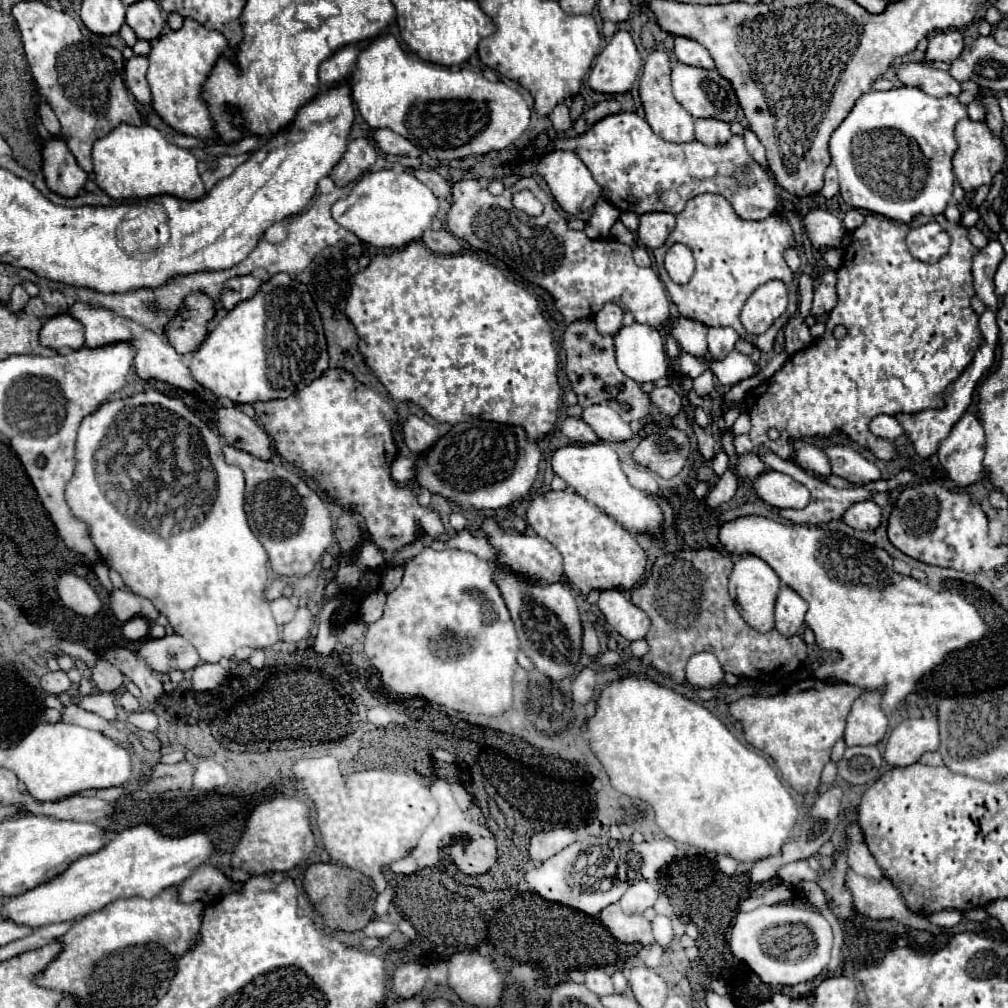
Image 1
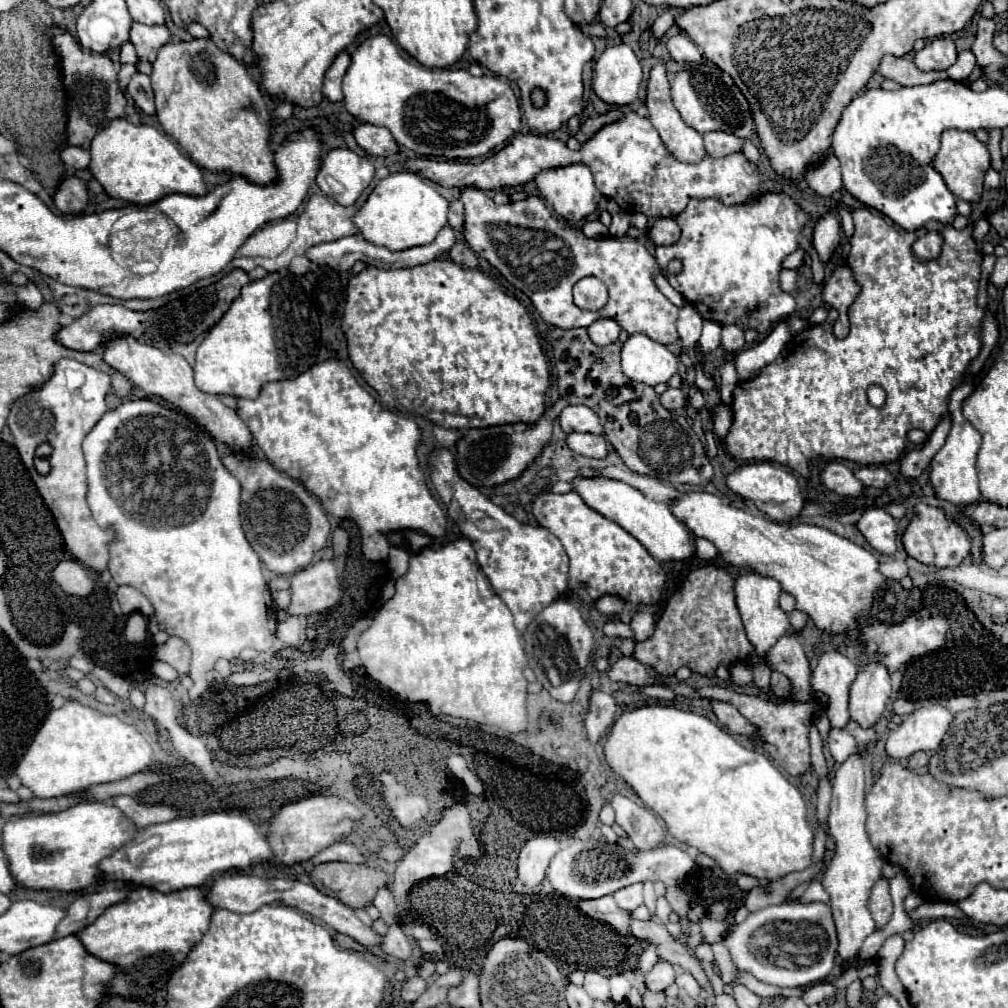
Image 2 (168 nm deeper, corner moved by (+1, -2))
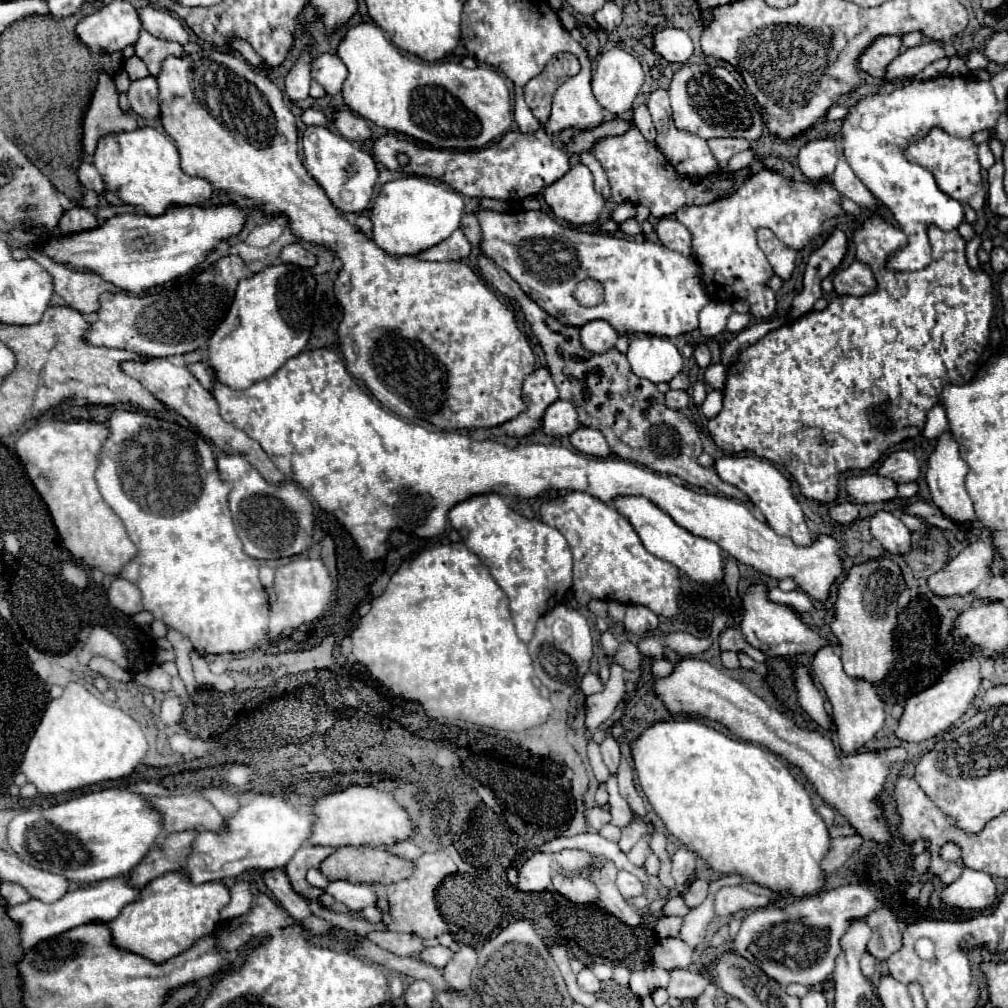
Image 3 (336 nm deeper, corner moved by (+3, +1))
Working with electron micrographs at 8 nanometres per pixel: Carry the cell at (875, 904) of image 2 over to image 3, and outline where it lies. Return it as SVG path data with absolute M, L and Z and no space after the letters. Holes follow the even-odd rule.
M884 906L884 908L872 910L866 916L866 922L872 928L872 938L868 940L868 952L876 960L886 960L890 954L900 950L902 934L898 932L896 914L892 912L892 908Z

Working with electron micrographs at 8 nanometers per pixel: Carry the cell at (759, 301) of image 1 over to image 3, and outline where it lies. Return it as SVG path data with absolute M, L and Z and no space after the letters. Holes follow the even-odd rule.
M732 312L730 318L728 318L728 324L726 324L726 330L732 332L732 334L738 334L738 332L742 332L750 322L752 322L752 316L750 316L750 314Z

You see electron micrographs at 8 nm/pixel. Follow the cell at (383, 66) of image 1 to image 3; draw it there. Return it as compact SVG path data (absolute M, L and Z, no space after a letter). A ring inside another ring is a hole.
M358 24L350 28L338 46L338 56L348 68L348 76L342 86L346 106L362 118L374 122L380 128L402 132L418 142L430 144L432 148L446 150L478 150L488 142L502 138L512 124L510 90L500 72L488 66L474 70L454 62L416 62L404 56L376 24Z

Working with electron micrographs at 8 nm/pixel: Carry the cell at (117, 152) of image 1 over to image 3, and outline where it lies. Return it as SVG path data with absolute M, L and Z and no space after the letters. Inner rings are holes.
M136 128L132 132L112 132L98 140L92 164L100 172L108 190L112 190L122 202L142 208L146 214L160 214L164 206L172 202L204 204L212 196L208 180L188 176L180 168L180 156L176 144L156 128Z

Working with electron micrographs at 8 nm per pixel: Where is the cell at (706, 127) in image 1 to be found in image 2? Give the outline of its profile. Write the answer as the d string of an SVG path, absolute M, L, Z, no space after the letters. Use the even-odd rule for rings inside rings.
M712 131L712 133L704 133L704 145L710 157L726 157L730 153L742 151L744 141L740 137L734 137L732 133Z

